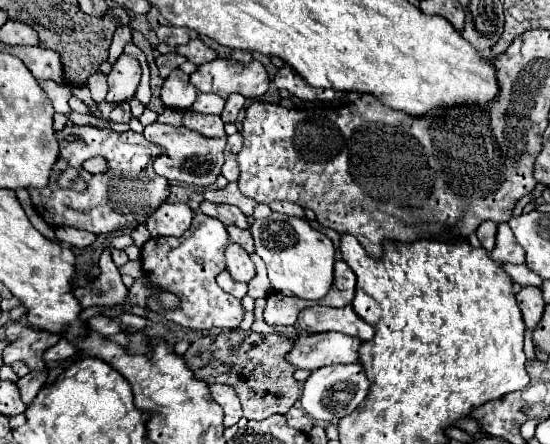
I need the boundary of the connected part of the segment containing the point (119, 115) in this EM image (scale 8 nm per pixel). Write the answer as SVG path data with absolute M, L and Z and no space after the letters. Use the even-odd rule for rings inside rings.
M127 101L125 103L119 103L111 111L111 117L109 117L111 123L129 123L129 119L131 119L131 109L129 109L129 103Z

